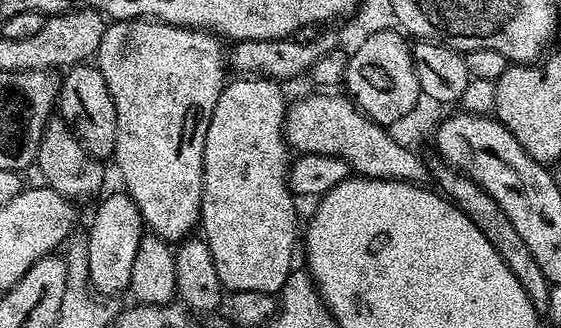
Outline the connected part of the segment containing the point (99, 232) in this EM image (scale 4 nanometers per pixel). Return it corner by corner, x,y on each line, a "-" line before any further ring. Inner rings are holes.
127,192
112,193
96,209
96,218
88,229
86,244
89,255
89,286
105,298
115,298
128,289
130,271
134,268
134,255
138,243
146,235
146,226
140,212

